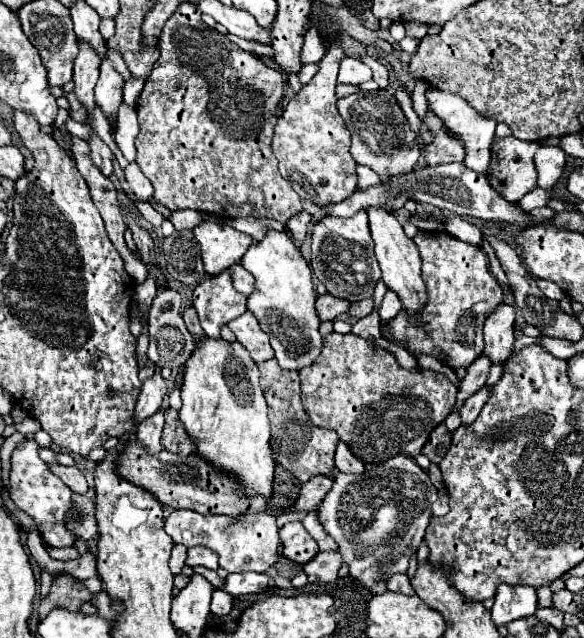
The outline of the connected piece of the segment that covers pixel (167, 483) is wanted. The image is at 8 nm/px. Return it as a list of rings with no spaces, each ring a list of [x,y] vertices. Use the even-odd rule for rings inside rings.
[[[133,438],[125,450],[121,450],[117,458],[117,474],[135,486],[151,492],[163,506],[195,510],[199,514],[251,514],[251,512],[269,512],[271,506],[263,498],[237,498],[233,494],[233,486],[229,486],[229,478],[221,478],[221,474],[213,474],[197,454],[189,454],[185,458],[169,454],[165,450],[157,454],[149,454],[145,446]]]

